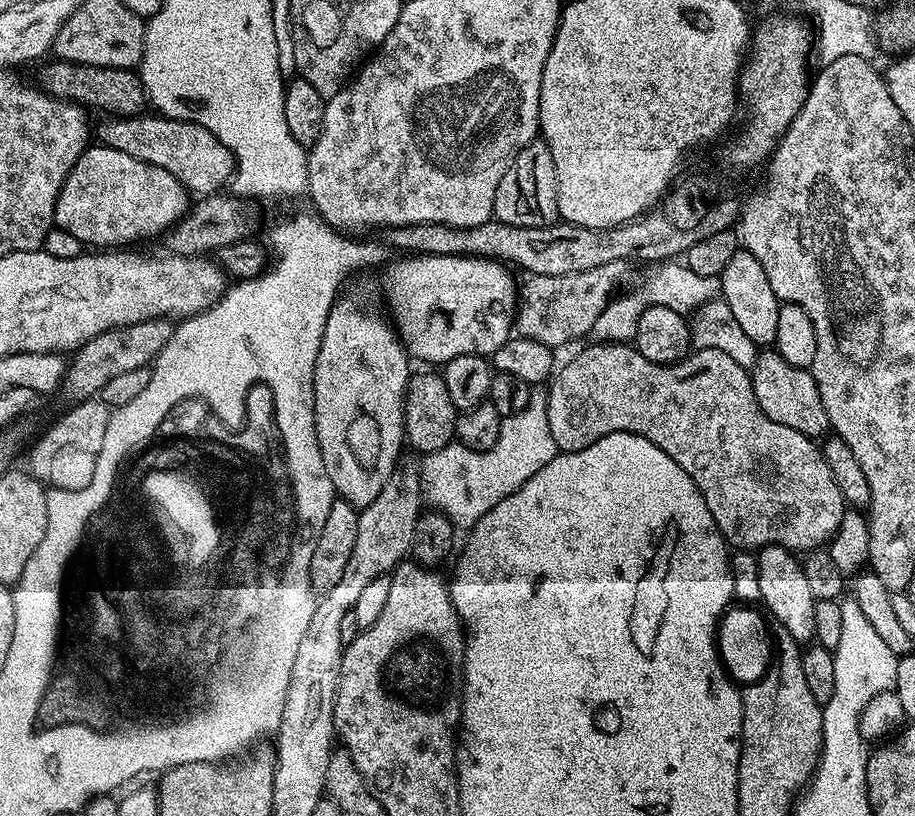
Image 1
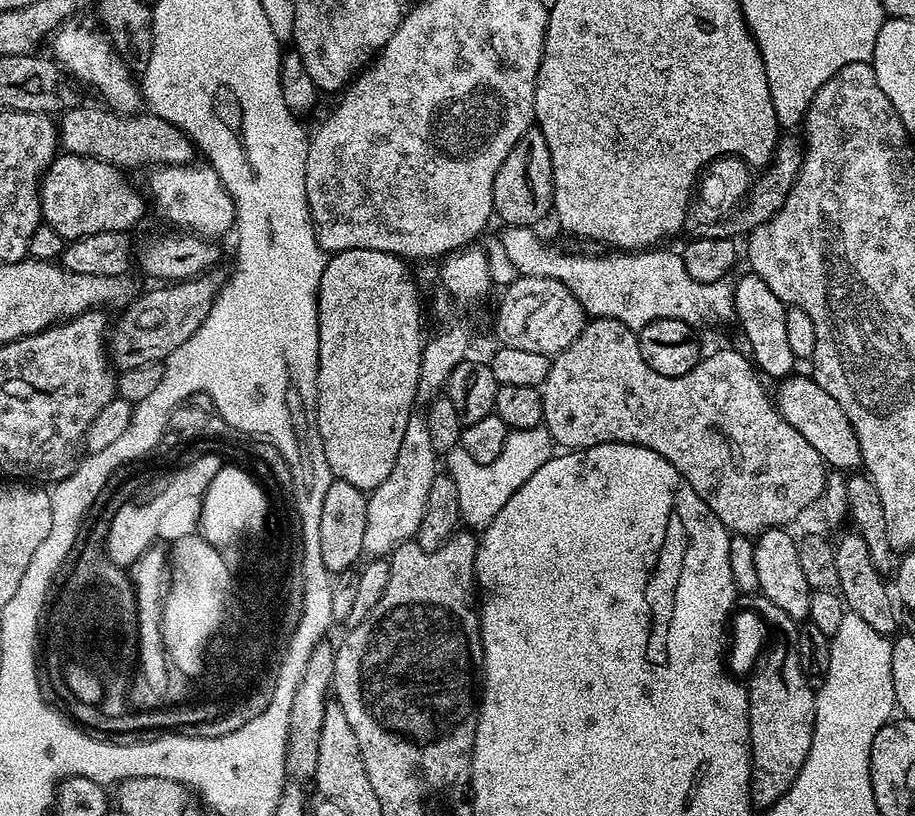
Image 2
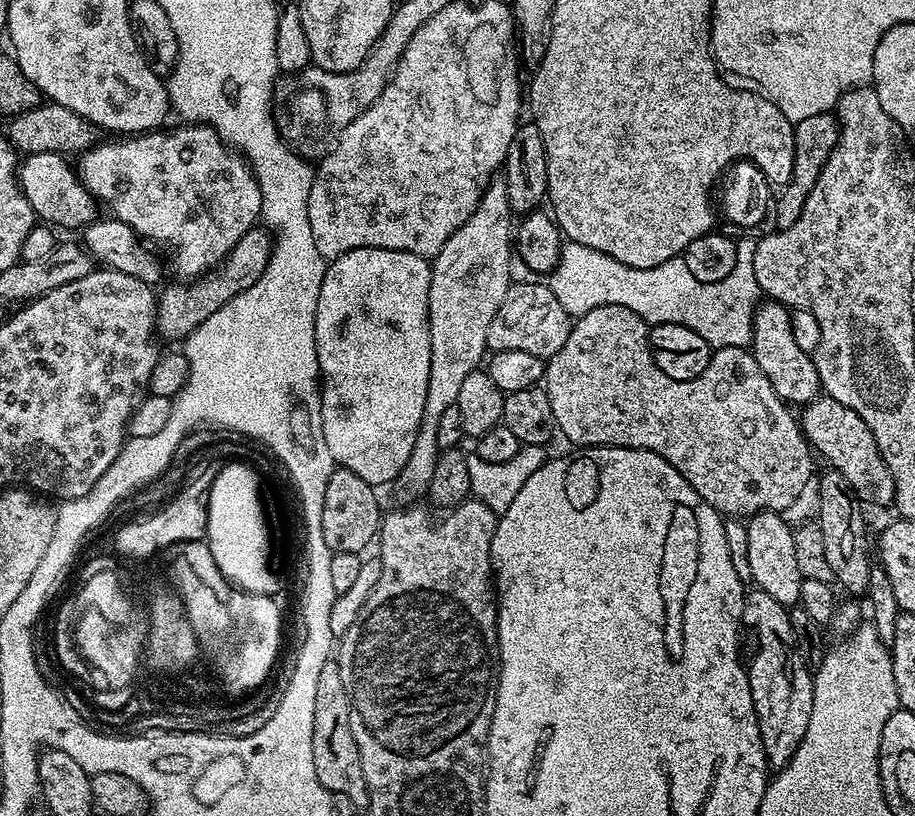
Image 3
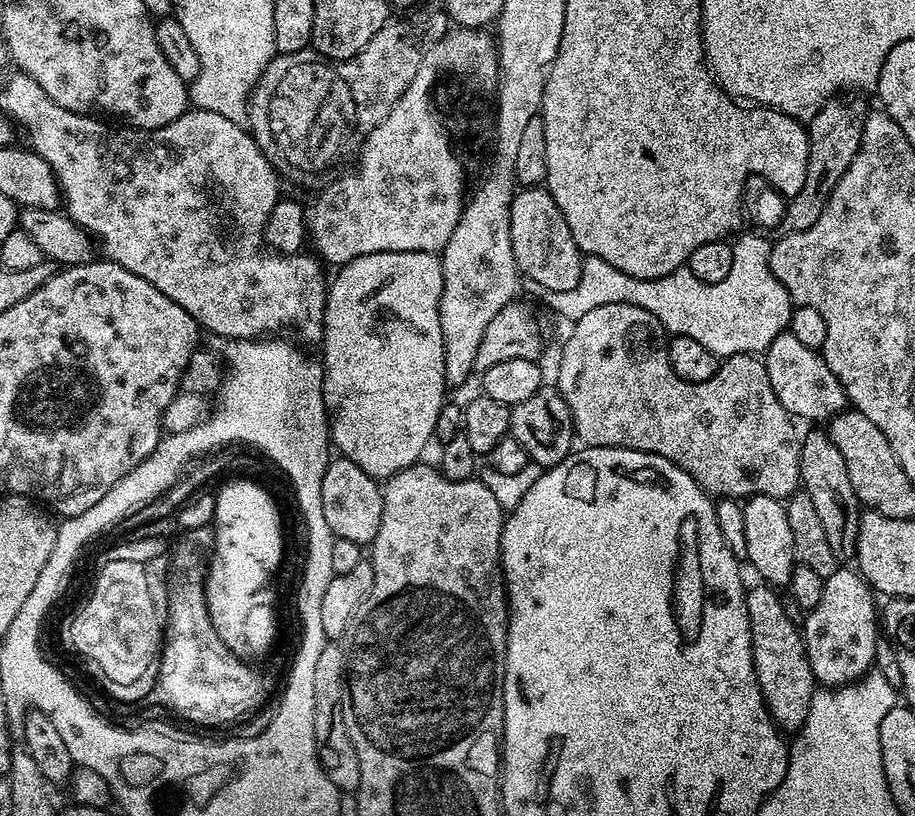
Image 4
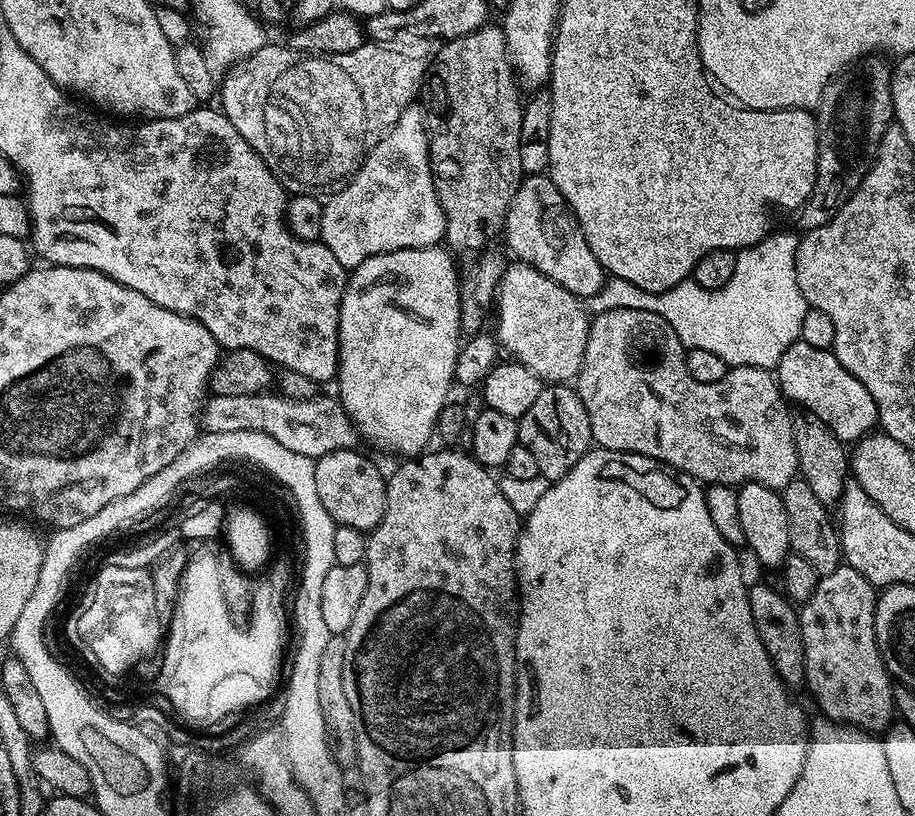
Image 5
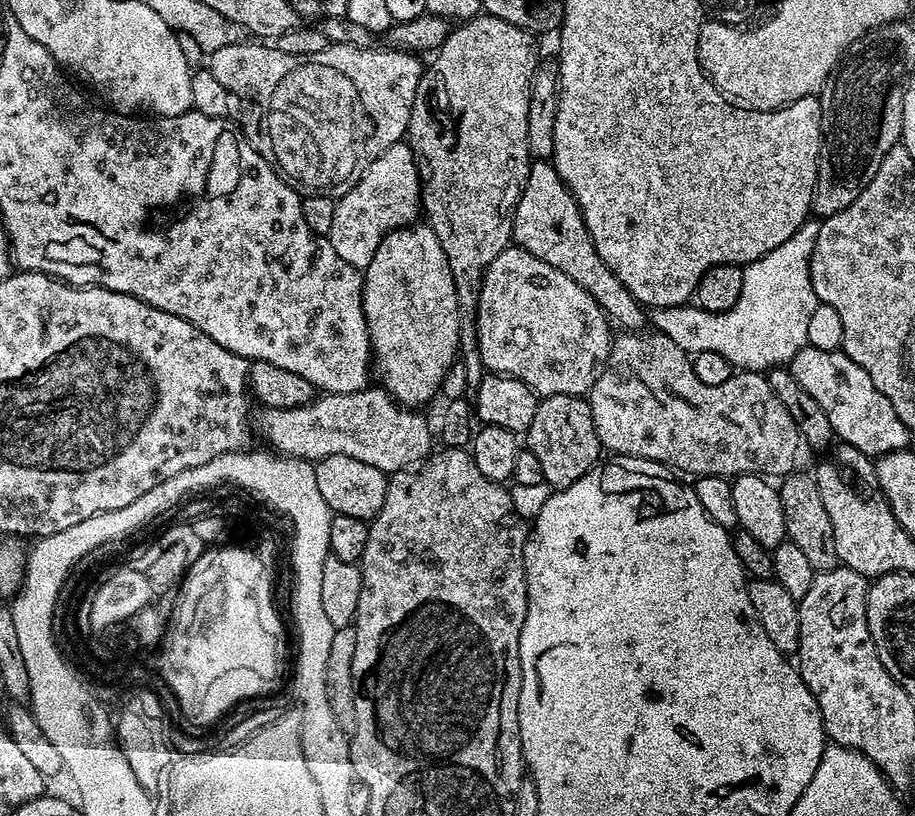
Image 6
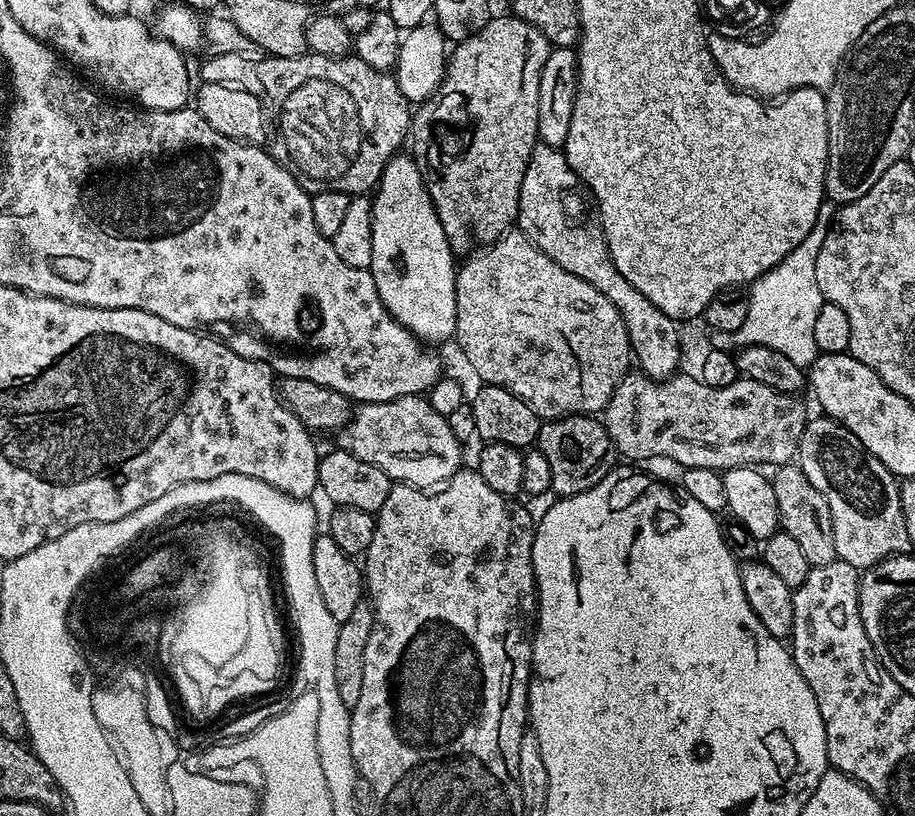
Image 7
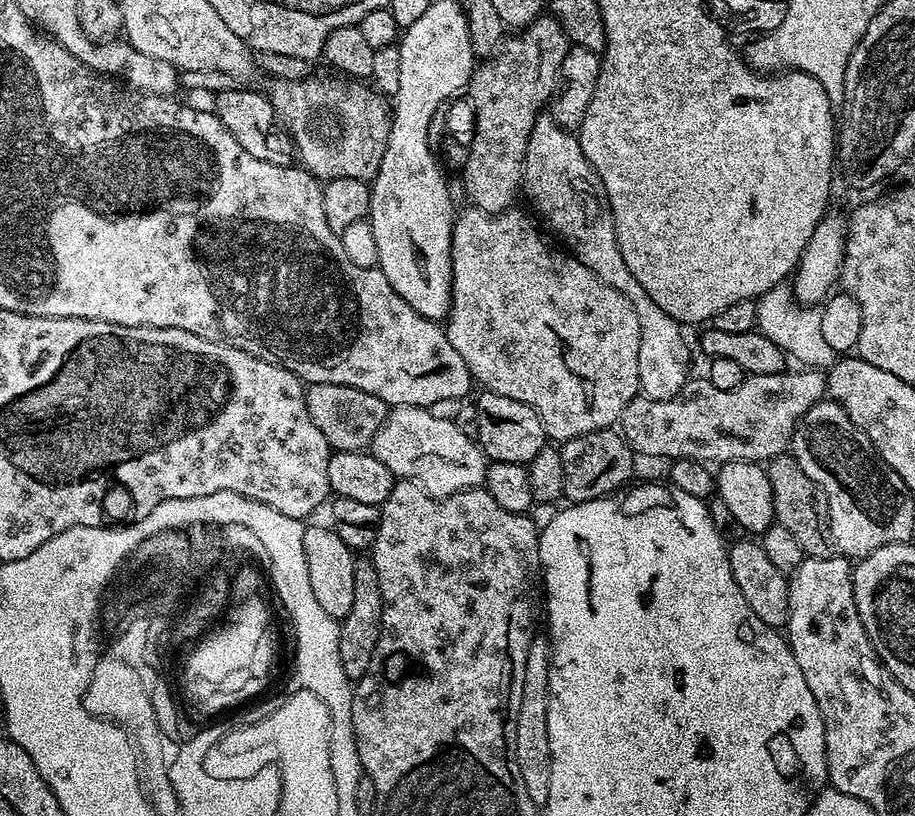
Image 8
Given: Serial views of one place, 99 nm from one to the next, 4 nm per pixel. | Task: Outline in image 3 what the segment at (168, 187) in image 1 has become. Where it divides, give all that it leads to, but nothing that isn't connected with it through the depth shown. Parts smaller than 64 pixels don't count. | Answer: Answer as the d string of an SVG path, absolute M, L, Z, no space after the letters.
M34 152L25 155L18 164L20 189L22 194L26 194L26 202L30 202L30 206L43 223L57 229L83 230L97 219L98 201L86 190L77 169L73 165L71 168L64 160L67 159L58 152Z

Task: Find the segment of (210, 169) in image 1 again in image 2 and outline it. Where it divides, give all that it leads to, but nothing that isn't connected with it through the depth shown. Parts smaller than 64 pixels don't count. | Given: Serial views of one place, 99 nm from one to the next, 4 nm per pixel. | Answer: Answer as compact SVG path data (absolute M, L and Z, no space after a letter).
M84 104L81 108L68 106L63 109L58 120L58 144L65 153L74 156L93 156L107 164L115 164L121 170L136 168L139 164L163 166L166 164L193 163L194 145L178 126L151 114L121 116L107 107L91 108Z

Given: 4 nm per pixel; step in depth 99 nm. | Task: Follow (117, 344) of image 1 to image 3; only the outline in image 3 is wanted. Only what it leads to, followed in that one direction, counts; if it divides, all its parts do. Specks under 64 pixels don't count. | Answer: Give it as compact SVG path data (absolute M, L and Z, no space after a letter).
M254 226L242 234L242 238L238 238L236 245L224 255L219 266L187 282L176 282L180 284L170 285L164 293L161 291L156 302L156 332L168 340L183 341L198 326L202 326L210 314L222 310L226 302L254 286L254 282L264 273L273 243L267 228Z

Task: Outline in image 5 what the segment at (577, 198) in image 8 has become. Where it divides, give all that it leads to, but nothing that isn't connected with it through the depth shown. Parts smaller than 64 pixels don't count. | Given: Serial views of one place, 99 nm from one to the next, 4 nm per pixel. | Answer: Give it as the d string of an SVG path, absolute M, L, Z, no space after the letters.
M525 175L504 216L502 236L508 239L507 251L512 251L519 263L534 266L534 270L558 282L562 290L570 290L570 294L581 298L602 290L606 279L604 268L598 258L594 258L594 250L590 250L580 223L566 198L562 198L558 186L554 186L551 176Z

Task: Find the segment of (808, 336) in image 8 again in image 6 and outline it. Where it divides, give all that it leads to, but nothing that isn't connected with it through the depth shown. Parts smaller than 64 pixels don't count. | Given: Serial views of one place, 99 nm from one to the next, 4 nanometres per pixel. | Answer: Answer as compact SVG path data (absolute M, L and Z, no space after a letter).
M819 219L805 220L802 227L794 230L794 234L782 242L782 246L774 246L770 254L762 254L762 258L743 265L742 294L738 294L738 302L734 302L728 312L707 312L691 303L658 308L650 316L651 323L652 320L656 323L653 324L655 331L666 334L666 338L673 340L686 353L709 351L722 354L736 370L763 373L767 369L787 365L794 354L798 354L798 350L808 347L806 329L818 303L810 278L810 262L814 254L814 242L818 242L820 225Z

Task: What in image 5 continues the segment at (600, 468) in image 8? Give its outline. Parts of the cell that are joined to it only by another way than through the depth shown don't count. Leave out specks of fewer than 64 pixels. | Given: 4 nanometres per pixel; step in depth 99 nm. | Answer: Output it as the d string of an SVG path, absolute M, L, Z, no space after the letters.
M549 383L541 387L530 410L518 417L518 434L520 444L526 446L526 450L530 450L531 456L538 461L541 476L550 482L563 478L594 444L590 414L586 414L586 406L582 406L582 398L575 387L567 383Z

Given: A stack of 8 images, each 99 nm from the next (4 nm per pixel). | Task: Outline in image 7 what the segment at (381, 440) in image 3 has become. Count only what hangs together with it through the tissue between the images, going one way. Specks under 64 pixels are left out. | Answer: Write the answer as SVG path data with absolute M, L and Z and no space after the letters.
M397 154L392 157L380 182L371 197L372 205L372 266L371 273L374 286L378 286L378 298L382 298L388 307L389 314L406 330L436 346L439 340L453 339L456 330L456 273L458 260L452 247L446 242L446 230L434 210L434 202L428 193L420 167L408 154Z

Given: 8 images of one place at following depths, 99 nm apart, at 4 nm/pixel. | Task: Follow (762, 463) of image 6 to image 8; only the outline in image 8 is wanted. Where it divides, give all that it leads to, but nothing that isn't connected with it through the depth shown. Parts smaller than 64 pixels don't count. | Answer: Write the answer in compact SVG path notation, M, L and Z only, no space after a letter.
M785 370L778 374L762 374L761 376L745 375L744 381L740 386L734 390L718 390L717 387L712 386L708 380L689 379L688 385L684 387L681 392L674 398L669 400L650 400L647 396L640 394L636 399L632 400L626 406L626 410L620 416L618 421L619 431L622 433L625 440L628 441L628 447L632 449L633 453L644 456L668 456L669 461L673 460L703 460L705 462L713 462L717 465L728 464L731 460L751 460L753 462L767 462L774 459L776 456L785 455L789 451L792 435L796 429L796 424L806 414L806 410L810 410L820 400L825 399L828 391L828 381L825 373L820 370L796 370L800 372L791 372Z

